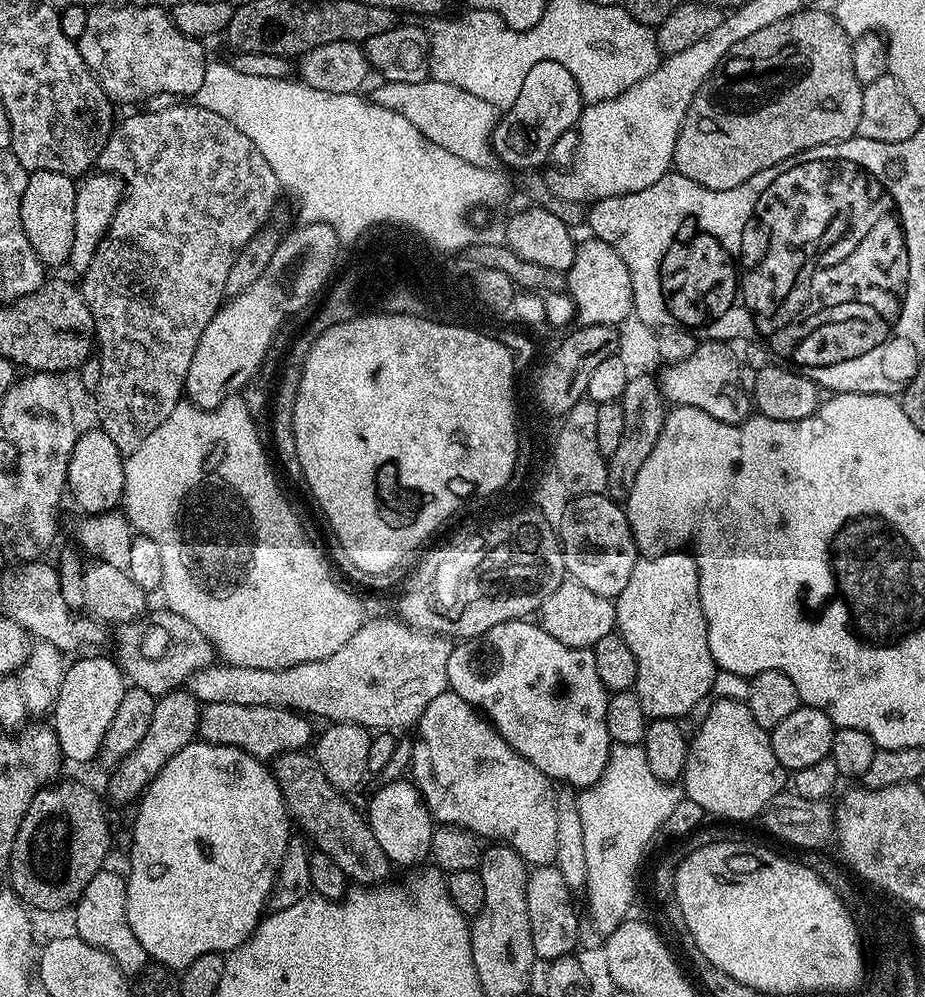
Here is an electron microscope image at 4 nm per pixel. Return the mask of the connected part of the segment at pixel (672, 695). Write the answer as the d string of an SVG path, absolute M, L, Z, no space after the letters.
M677 550L637 559L634 570L630 570L630 582L626 582L622 594L614 601L616 628L626 646L630 646L630 651L634 653L634 662L638 662L638 678L634 691L642 702L645 714L657 720L676 720L700 703L703 705L709 699L718 671L716 659L710 654L708 623L698 590L700 575L696 557L689 553L687 556L686 553L687 551Z

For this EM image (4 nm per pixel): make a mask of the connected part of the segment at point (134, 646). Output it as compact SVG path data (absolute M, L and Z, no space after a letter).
M167 610L151 612L119 629L118 663L125 677L135 687L159 698L167 692L183 689L196 672L211 667L214 663L214 647L206 634L202 634L202 630L194 626L194 622L186 622L182 614Z

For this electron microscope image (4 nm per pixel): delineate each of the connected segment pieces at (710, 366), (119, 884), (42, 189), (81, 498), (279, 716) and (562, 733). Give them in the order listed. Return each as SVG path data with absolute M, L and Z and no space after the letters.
M722 340L700 342L691 357L686 361L673 363L663 369L662 390L665 399L673 405L685 404L698 410L706 410L714 418L727 424L740 424L748 419L754 404L750 393L739 382L741 361L731 352L729 345Z
M111 870L94 874L90 878L90 886L86 886L84 893L74 905L76 912L75 935L86 941L90 946L110 954L114 962L129 978L139 977L145 968L149 967L150 958L146 950L142 950L142 942L134 938L134 930L130 930L128 921L128 886L123 875Z
M54 170L29 172L26 190L22 194L20 213L22 230L34 246L34 254L49 269L63 265L67 261L70 246L74 240L74 202L76 201L77 181L71 176Z
M95 426L77 435L74 450L70 454L66 492L70 500L81 508L81 513L111 512L121 507L124 499L125 459L118 446L114 446L114 438L110 438L103 428Z
M214 702L203 705L200 716L201 741L240 748L265 762L283 754L299 752L313 743L313 721L307 715L291 708L267 708L266 706L234 706L234 702Z
M528 618L523 620L507 620L490 630L486 630L480 636L464 638L459 643L460 645L457 643L453 647L450 654L450 662L448 663L449 689L461 696L467 704L472 705L473 708L483 713L490 721L492 727L499 732L501 738L514 751L522 754L522 758L526 758L534 766L538 766L538 770L542 770L542 774L546 774L552 781L560 783L561 780L564 784L573 784L576 790L589 788L591 784L597 784L604 777L604 771L608 766L608 756L612 753L613 745L606 722L610 693L605 688L602 678L598 678L598 666L594 666L592 648L571 648L566 646L562 642L558 642L558 638L546 634L546 630L540 627L539 623L533 622Z

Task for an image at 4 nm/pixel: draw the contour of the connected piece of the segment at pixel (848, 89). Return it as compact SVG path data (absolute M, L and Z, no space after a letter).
M813 6L730 46L724 59L692 96L674 146L675 171L715 192L734 190L734 186L742 186L754 174L778 166L786 158L794 158L814 146L852 139L860 130L864 93L858 74L854 74L852 41L853 37L831 11L823 12L819 6Z

